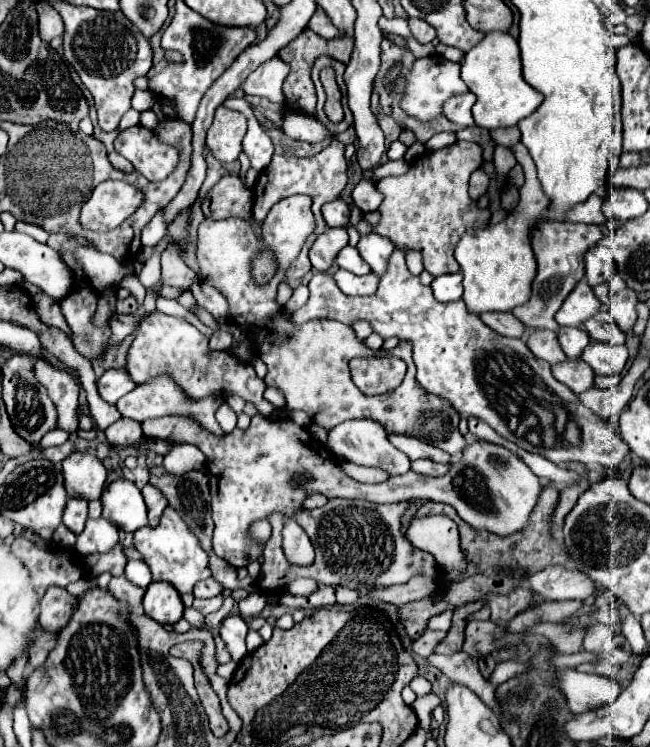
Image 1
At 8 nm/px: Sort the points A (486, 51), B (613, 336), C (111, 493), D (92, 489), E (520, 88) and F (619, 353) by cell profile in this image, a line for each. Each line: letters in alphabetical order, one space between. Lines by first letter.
A E
B
C
D
F

